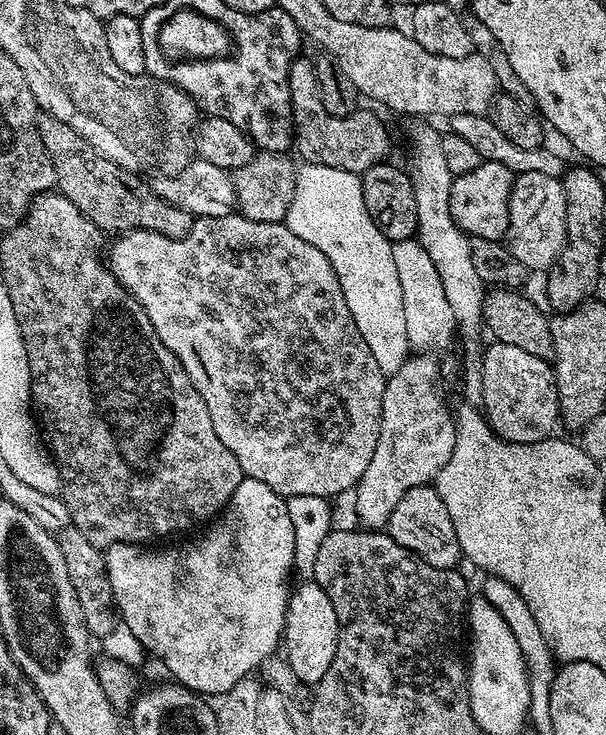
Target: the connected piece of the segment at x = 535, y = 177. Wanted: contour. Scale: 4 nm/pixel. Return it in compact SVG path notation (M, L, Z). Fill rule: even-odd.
M521 172L512 181L506 243L526 270L543 273L552 267L566 242L566 190L559 176Z

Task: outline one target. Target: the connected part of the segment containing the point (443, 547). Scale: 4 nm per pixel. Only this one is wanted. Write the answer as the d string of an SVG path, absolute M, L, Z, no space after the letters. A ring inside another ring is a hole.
M435 487L415 488L402 494L402 502L394 506L386 531L394 538L394 542L398 542L398 546L435 568L456 568L462 559L458 538L454 534L454 522L450 522L450 514L446 514L446 505L442 503Z

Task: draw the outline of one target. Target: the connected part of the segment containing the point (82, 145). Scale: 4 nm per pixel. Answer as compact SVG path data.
M47 114L37 115L36 125L42 146L46 146L46 154L54 166L56 188L63 196L70 198L70 202L74 202L74 206L90 218L90 222L98 225L101 233L123 234L146 230L171 240L181 240L190 234L193 216L166 202L166 198L157 194L147 179L127 172L122 166L110 162L110 158L98 154L98 150L94 150L94 146L90 146L78 130L70 130L66 122L58 122L58 118Z

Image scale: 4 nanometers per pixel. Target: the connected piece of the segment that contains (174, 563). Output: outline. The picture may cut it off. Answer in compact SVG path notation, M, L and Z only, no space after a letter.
M247 478L241 482L238 490L234 490L234 494L230 498L228 505L225 506L224 511L215 517L203 529L203 532L204 536L198 537L193 544L182 545L181 548L115 544L104 552L104 561L106 562L106 574L110 578L110 586L116 599L116 611L119 619L122 621L122 624L124 620L123 627L130 634L134 634L134 638L138 638L138 642L142 642L145 653L149 657L157 656L164 663L165 670L172 675L169 677L175 683L182 685L183 688L189 688L192 692L201 693L208 698L213 698L212 696L220 698L223 697L225 692L229 692L238 682L249 679L255 673L252 671L263 660L270 659L275 652L277 655L278 649L281 647L282 637L284 635L284 619L286 618L288 598L290 595L288 575L290 578L294 572L295 536L285 497L278 495L274 490L270 490L270 486L266 486L266 482L258 482L257 480Z

